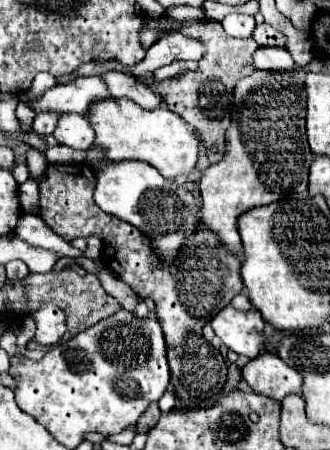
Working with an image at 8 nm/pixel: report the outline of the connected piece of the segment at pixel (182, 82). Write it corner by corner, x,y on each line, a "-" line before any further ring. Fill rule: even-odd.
181,21
177,31
181,35
189,35
203,43
205,53
199,61
199,67
195,71
185,71
175,77
155,81
155,75
135,75
141,83
145,83
153,93
157,93
163,103
177,115
181,115
191,127
197,129
205,143
207,159
211,163
219,163
225,155
225,131
231,125
231,109
233,107
233,89
235,83
255,71
253,65
253,53
257,51
255,41
249,39
235,39
229,37
221,23
217,21
-
183,25
183,27
181,27

